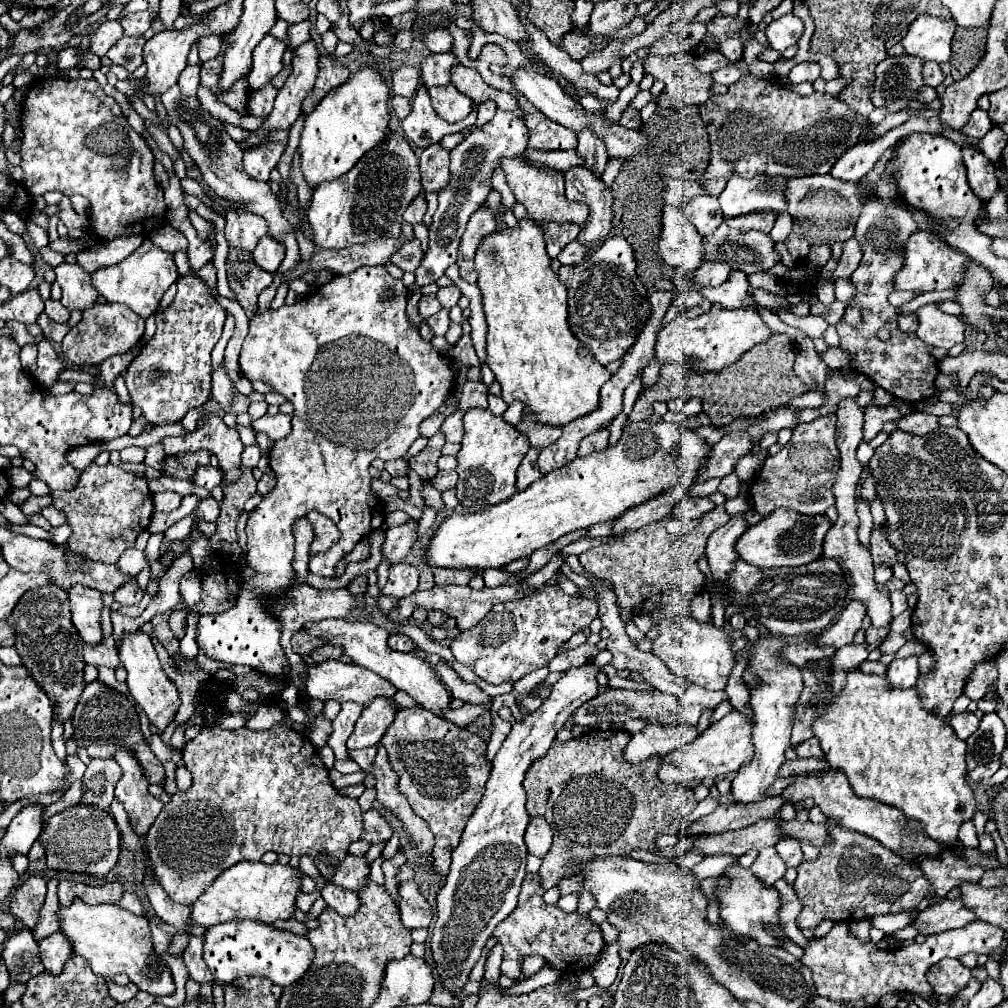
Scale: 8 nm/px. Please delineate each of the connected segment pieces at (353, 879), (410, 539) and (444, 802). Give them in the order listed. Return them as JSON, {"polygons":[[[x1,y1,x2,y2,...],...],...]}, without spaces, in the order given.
{"polygons":[[[346,855,346,859,340,863,340,867,334,871,334,877,330,879,332,883,344,887,344,889,352,889,358,891,368,875,368,863,364,861,364,857,354,857,354,855]],[[410,519,404,525,390,527,386,531,386,541,384,541,382,553,384,553,384,557,390,559,392,565,394,563,400,563,408,555,412,543,418,539,416,527,418,527,418,521,416,519]],[[414,707,414,709,398,709,394,723,384,733,380,743,386,747,390,763,396,769,396,773,400,775,400,785,398,785,400,791,408,797,414,813,420,815,428,823,430,831,434,833,434,837,436,837,436,845,432,851,434,869,436,869,436,873,446,875,448,867,450,867,450,853,456,849,460,835,466,827,466,821,476,811,476,805,480,803,480,799,484,795,484,783,490,777,492,763,486,757,488,741,480,735,474,735,466,729,456,727,454,723,448,723,448,721,432,715,430,711,426,711,422,707]]]}

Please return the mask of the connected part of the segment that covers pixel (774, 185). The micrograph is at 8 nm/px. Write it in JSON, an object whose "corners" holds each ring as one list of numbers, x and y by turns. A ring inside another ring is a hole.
{"corners":[[756,175,752,179,732,177,718,197,722,215,726,219,738,217,744,213,782,213,784,205,784,177]]}

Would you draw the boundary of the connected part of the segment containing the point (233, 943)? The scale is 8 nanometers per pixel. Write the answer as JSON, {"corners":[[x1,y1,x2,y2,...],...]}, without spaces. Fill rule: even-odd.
{"corners":[[226,921,206,929,202,957,216,983,230,983,236,977,256,975,270,979,280,987,288,987,310,967,314,947,306,937,276,929,274,925,260,925,260,921]]}

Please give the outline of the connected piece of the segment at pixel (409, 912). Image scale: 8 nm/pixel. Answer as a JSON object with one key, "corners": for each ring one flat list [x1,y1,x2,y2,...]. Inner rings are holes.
{"corners":[[414,881,398,883,400,893,400,917,404,927,416,929,416,927,428,927,432,921,432,911,428,901,422,897,418,885]]}

